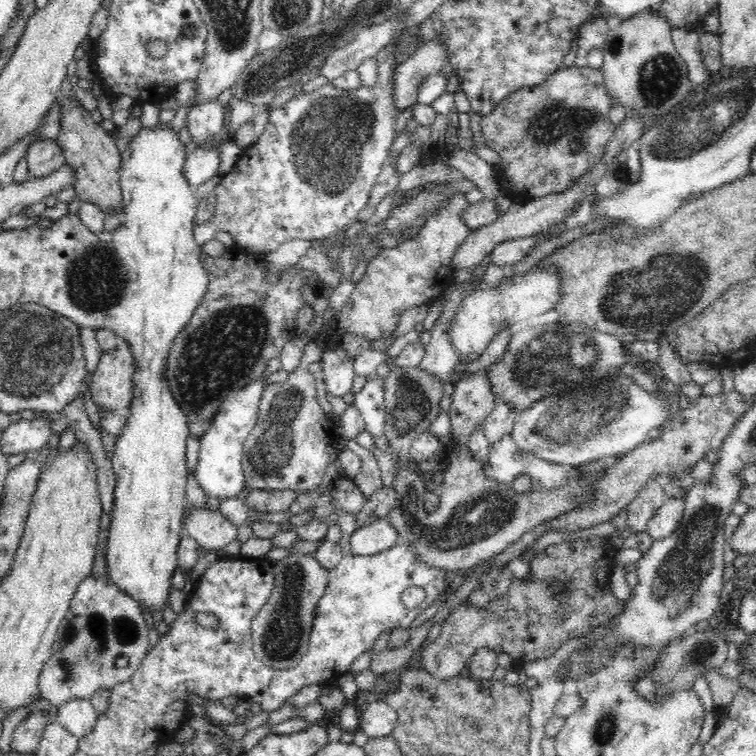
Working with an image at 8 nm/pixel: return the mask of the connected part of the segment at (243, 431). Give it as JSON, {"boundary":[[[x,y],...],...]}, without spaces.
{"boundary":[[[264,377],[256,378],[248,382],[244,388],[228,394],[220,404],[215,418],[212,419],[212,424],[199,438],[199,458],[194,476],[210,498],[218,498],[222,501],[224,498],[241,497],[240,492],[246,485],[243,469],[244,444],[257,423],[260,399],[267,386]]]}

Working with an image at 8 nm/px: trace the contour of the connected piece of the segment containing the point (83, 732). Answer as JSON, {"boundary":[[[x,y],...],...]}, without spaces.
{"boundary":[[[73,699],[59,707],[56,721],[80,739],[94,731],[98,718],[91,700]]]}

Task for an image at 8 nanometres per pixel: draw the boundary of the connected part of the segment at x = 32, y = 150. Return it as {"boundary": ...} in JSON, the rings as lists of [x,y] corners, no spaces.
{"boundary":[[[47,138],[38,139],[30,144],[25,157],[29,174],[34,178],[42,178],[56,172],[66,160],[59,143]]]}

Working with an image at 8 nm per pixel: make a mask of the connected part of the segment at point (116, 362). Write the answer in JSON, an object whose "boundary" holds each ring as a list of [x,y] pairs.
{"boundary":[[[118,338],[114,352],[102,353],[90,382],[90,394],[99,412],[125,410],[134,394],[136,359],[131,345]]]}

